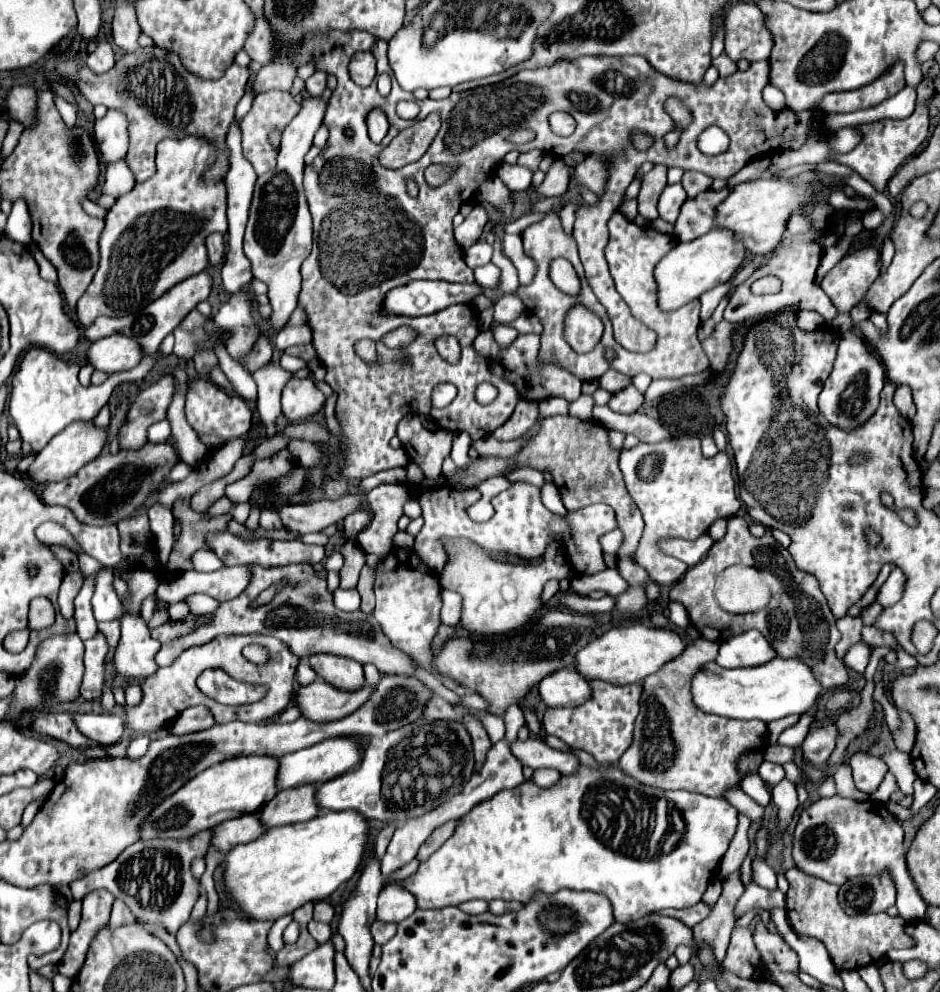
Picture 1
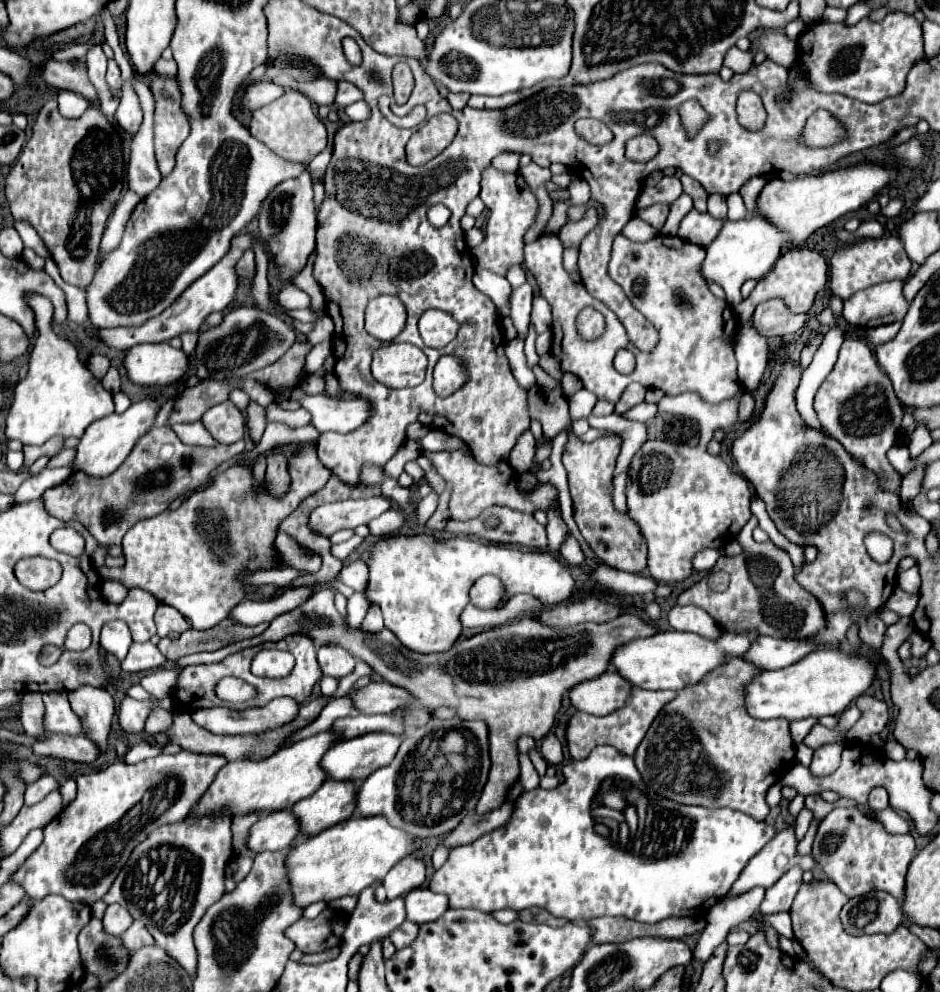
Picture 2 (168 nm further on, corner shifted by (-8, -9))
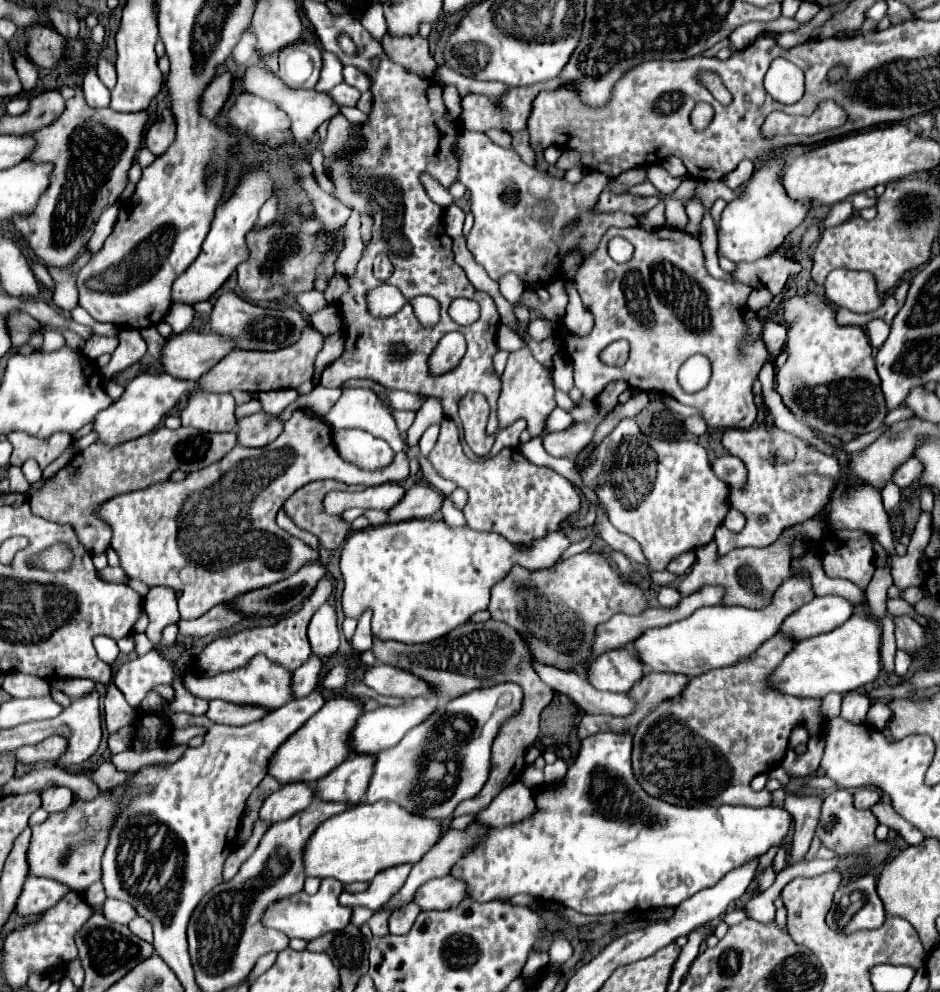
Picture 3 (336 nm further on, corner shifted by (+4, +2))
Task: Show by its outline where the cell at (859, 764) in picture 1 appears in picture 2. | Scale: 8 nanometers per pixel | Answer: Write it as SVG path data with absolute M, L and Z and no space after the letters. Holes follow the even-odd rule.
M880 786L872 788L872 792L868 796L868 806L870 806L870 810L884 810L888 806L888 794L886 794L886 790L880 788Z

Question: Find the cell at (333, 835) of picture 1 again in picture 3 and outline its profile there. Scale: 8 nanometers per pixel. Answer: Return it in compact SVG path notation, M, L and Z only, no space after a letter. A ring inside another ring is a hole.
M378 801L374 805L356 805L336 817L330 817L314 831L304 851L306 877L334 877L340 883L370 883L376 873L388 867L404 863L414 865L420 861L424 853L436 845L440 835L442 821L408 813L396 803Z

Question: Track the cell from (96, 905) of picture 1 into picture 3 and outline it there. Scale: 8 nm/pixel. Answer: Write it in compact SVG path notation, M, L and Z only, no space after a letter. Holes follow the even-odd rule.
M106 899L104 907L102 907L102 913L108 921L122 923L122 925L128 925L128 921L132 921L138 915L132 905L128 905L124 901L118 901L118 899Z

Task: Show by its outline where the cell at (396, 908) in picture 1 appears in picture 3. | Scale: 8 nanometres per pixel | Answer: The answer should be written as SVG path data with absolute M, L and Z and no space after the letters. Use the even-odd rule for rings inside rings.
M452 875L424 883L414 895L414 903L418 903L424 911L450 909L450 905L458 905L464 899L468 899L468 885Z

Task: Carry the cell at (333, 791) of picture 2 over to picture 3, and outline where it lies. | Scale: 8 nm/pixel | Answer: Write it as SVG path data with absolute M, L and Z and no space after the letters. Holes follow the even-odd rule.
M354 755L338 765L330 775L316 781L316 797L324 801L360 803L372 777L374 755Z

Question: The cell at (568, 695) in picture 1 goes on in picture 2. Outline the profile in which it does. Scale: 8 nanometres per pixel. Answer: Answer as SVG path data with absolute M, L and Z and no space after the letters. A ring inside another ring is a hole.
M610 670L600 678L592 678L576 684L576 688L570 688L568 700L578 712L606 716L626 702L630 688L632 686L620 674Z

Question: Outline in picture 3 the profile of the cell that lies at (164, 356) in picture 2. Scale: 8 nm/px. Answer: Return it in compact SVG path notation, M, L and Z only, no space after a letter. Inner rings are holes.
M184 331L166 339L162 351L162 367L178 379L198 381L212 365L220 363L232 349L236 339L218 333L190 333Z

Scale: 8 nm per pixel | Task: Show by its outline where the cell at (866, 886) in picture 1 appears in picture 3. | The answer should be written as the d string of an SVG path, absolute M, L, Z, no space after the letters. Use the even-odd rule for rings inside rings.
M864 875L842 885L826 915L826 923L836 933L854 933L860 929L876 929L884 923L884 905L876 893L876 879Z

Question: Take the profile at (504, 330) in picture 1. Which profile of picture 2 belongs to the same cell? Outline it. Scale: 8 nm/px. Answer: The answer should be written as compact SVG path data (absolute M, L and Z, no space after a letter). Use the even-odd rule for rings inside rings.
M536 290L534 292L534 302L532 302L532 314L530 314L530 322L536 330L536 334L550 330L550 320L552 320L550 304L544 300L540 290Z

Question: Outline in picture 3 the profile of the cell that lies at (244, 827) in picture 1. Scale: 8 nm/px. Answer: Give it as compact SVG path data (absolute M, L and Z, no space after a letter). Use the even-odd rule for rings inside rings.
M286 783L274 791L262 805L260 817L272 823L284 821L306 809L314 801L314 787L308 783Z

